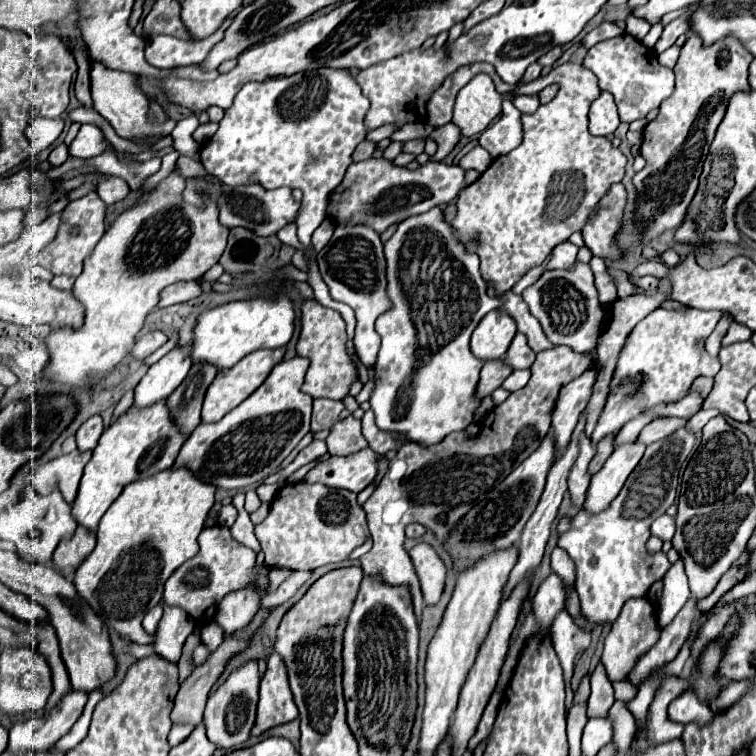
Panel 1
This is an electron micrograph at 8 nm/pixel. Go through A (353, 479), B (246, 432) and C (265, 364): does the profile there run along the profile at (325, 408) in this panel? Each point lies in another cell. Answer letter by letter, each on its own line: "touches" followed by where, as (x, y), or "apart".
A: apart
B: touches (310, 414)
C: apart

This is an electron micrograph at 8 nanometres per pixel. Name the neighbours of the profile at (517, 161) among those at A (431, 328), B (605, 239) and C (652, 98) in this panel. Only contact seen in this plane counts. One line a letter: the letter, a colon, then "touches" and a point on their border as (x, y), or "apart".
A: touches (470, 252)
B: touches (597, 203)
C: touches (594, 74)

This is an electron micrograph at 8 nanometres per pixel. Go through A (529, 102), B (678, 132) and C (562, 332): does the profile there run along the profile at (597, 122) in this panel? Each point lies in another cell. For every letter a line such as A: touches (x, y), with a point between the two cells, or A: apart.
A: apart
B: apart
C: apart

